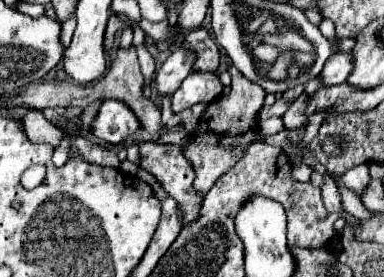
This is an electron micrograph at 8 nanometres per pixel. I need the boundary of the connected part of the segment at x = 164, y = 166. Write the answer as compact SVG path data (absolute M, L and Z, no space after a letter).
M139 142L141 168L151 172L161 186L179 202L183 210L183 222L191 222L199 216L201 196L193 190L193 166L183 156L181 146L163 146L157 142Z

